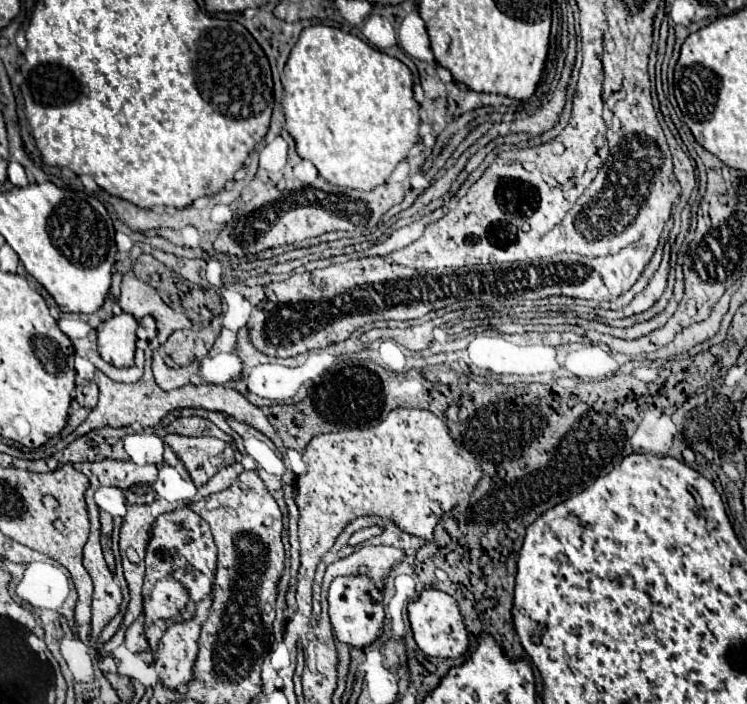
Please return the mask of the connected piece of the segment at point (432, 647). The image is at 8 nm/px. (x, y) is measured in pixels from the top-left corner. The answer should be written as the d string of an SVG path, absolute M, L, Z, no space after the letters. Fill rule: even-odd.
M426 589L420 593L416 601L408 605L408 615L414 631L414 639L418 647L430 657L444 657L444 659L458 659L468 651L468 631L464 625L464 617L460 615L458 603L444 591Z

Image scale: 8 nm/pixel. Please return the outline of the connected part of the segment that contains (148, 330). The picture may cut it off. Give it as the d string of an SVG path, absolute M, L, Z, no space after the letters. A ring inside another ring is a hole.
M144 317L140 321L140 327L138 327L138 337L140 339L152 339L156 335L156 327L154 327L154 319L152 317Z

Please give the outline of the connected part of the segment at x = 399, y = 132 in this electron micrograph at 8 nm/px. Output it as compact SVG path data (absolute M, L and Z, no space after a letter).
M328 25L306 27L290 51L282 75L282 87L282 107L286 115L284 127L294 139L296 153L302 159L312 161L318 173L332 185L358 191L376 189L390 177L396 165L408 157L408 151L420 139L420 105L414 101L412 71L396 57L382 53L342 29Z

